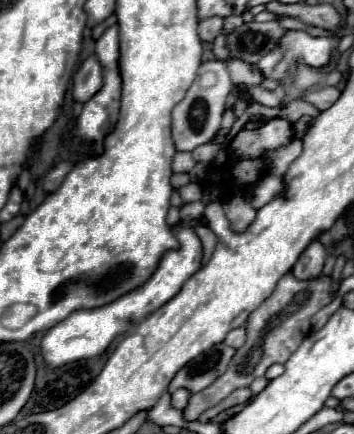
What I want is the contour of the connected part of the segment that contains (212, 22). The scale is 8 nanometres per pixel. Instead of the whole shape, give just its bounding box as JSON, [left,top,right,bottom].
[199,16,223,42]

